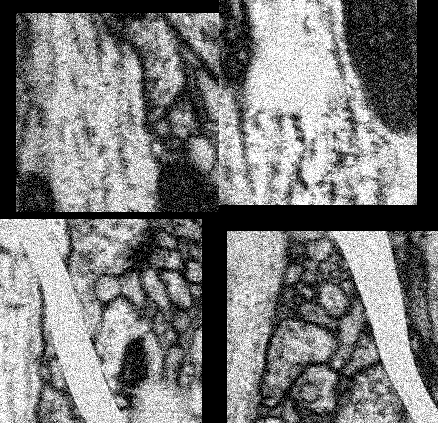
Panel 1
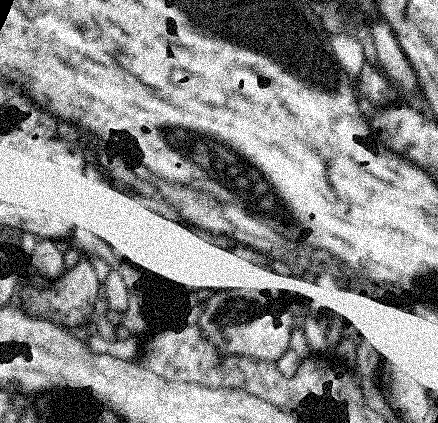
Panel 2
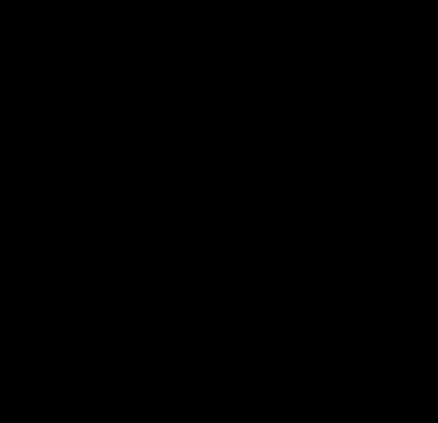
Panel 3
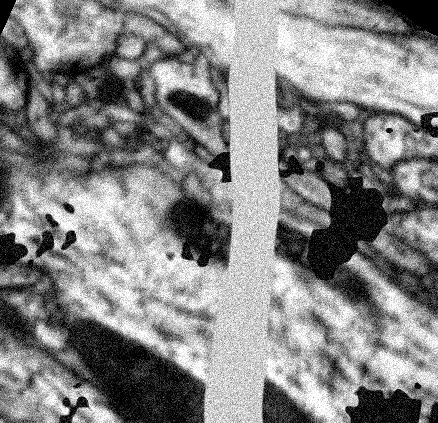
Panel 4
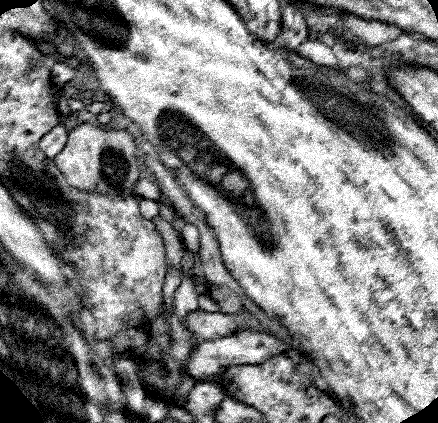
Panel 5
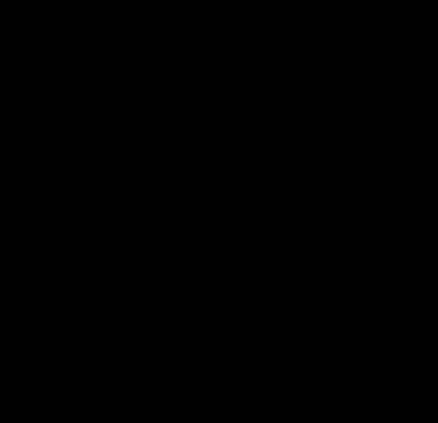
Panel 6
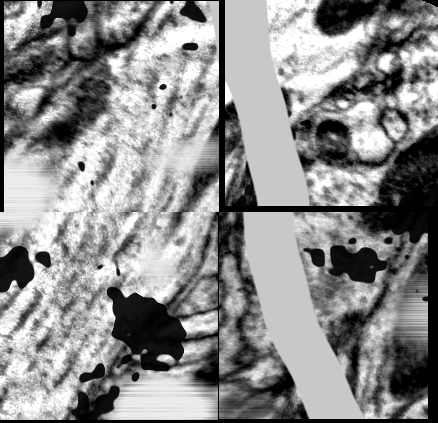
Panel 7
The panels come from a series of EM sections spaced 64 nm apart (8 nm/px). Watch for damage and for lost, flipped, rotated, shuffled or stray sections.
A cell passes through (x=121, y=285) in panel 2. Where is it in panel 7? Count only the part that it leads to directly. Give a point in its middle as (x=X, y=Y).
(x=207, y=325)

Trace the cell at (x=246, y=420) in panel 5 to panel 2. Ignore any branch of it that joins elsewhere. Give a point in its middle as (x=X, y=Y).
(x=44, y=257)

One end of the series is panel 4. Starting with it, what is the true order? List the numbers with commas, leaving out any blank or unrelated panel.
4, 1, 2, 5, 7

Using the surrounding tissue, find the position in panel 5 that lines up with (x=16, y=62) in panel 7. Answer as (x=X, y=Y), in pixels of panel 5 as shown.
(x=357, y=27)

